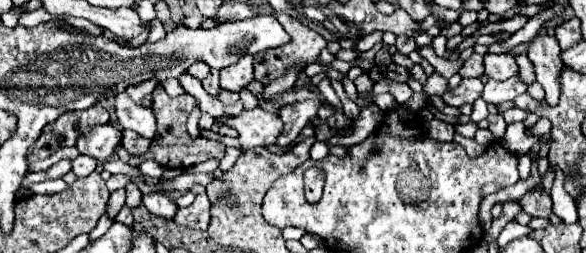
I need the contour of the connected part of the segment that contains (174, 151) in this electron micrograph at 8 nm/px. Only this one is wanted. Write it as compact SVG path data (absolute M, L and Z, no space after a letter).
M156 87L154 93L152 93L152 99L154 99L152 113L156 117L156 133L160 135L160 141L150 145L146 155L130 155L130 159L128 159L130 167L140 167L140 163L144 163L146 159L152 159L162 167L168 167L168 169L178 169L180 167L182 169L182 167L192 167L192 165L198 165L198 163L204 163L204 161L210 161L210 159L220 161L224 157L226 147L220 141L204 139L204 137L190 139L188 131L186 131L186 119L192 111L192 105L194 105L192 95L184 93L180 97L168 97L162 87Z

